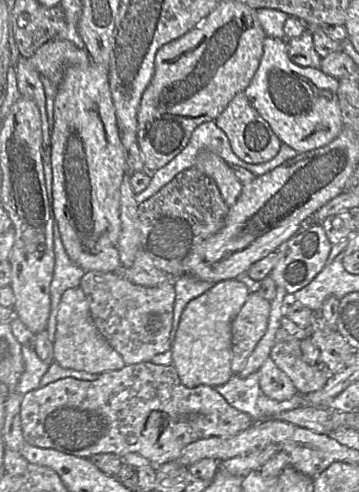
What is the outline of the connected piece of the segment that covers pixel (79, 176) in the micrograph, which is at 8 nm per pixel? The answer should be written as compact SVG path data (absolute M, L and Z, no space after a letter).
M92 62L88 66L70 66L66 69L64 78L59 85L57 96L56 96L55 103L54 103L54 126L53 126L53 130L51 131L51 168L52 168L53 215L54 215L56 226L57 226L59 233L60 233L60 237L62 239L63 246L64 246L67 254L69 255L70 259L77 266L79 266L82 270L84 270L85 272L86 271L96 271L96 272L105 272L105 273L111 272L111 273L113 273L122 267L130 267L133 264L133 260L134 260L134 256L136 254L136 251L137 251L137 249L139 249L138 214L137 214L137 219L135 222L134 222L134 220L132 220L128 216L125 216L125 211L123 210L123 207L122 207L122 201L120 203L120 196L121 196L121 185L122 185L124 178L129 177L129 179L130 179L131 173L136 173L136 172L131 172L130 169L128 168L128 165L126 162L124 148L123 148L121 138L120 138L120 131L118 128L115 107L113 104L112 94L111 94L110 85L109 85L109 72L107 69L100 67L98 65L95 65Z

